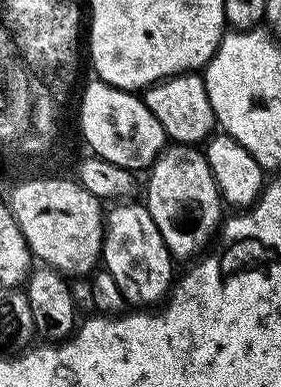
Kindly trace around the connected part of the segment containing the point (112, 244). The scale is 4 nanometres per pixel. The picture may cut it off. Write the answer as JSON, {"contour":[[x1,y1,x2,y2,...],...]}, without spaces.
{"contour":[[125,199,112,204,105,215,103,254,104,270,112,275,126,304,133,309,151,309,160,306,174,286,175,261,162,240,146,204]]}

